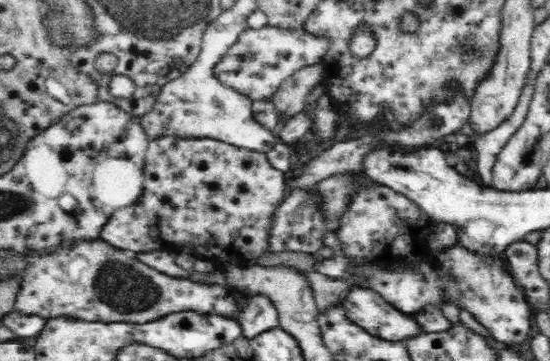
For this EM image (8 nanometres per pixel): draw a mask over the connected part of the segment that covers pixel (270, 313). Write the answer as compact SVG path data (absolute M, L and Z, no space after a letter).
M267 296L247 297L246 305L235 320L242 329L242 335L251 339L279 325L278 309Z

